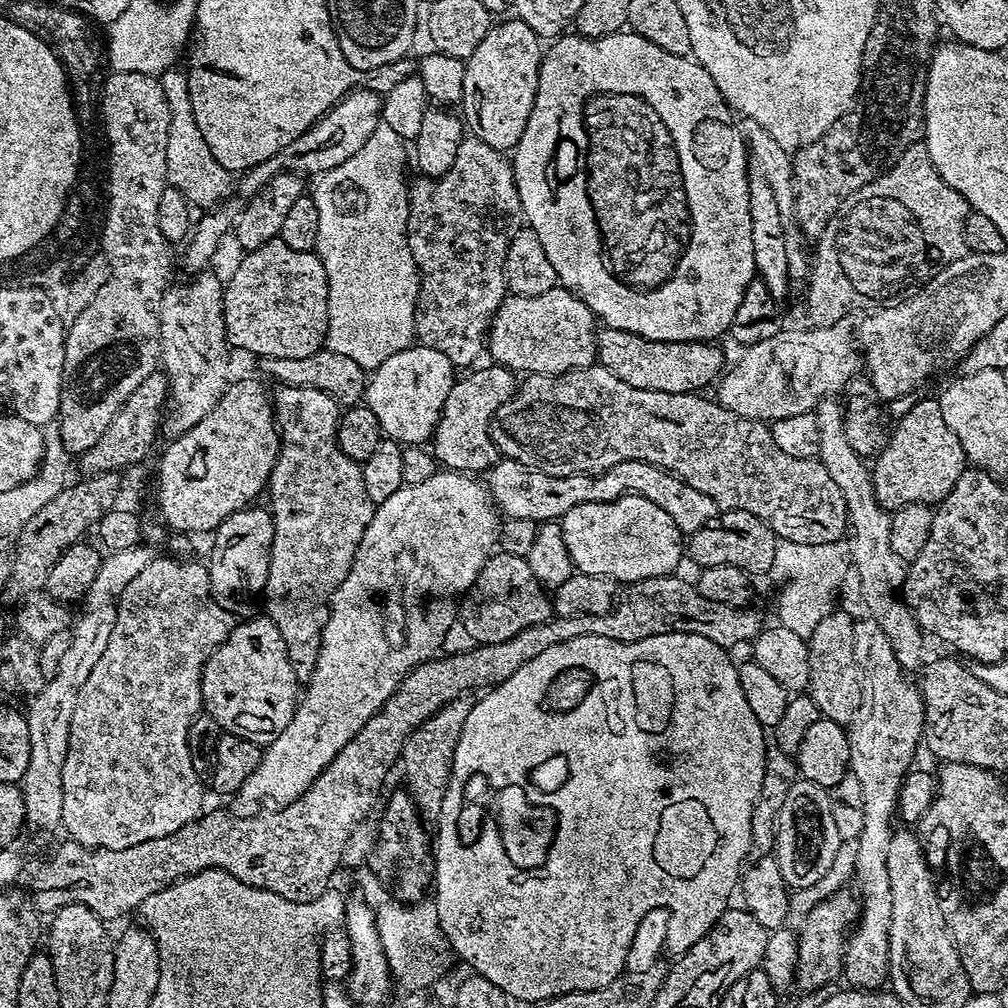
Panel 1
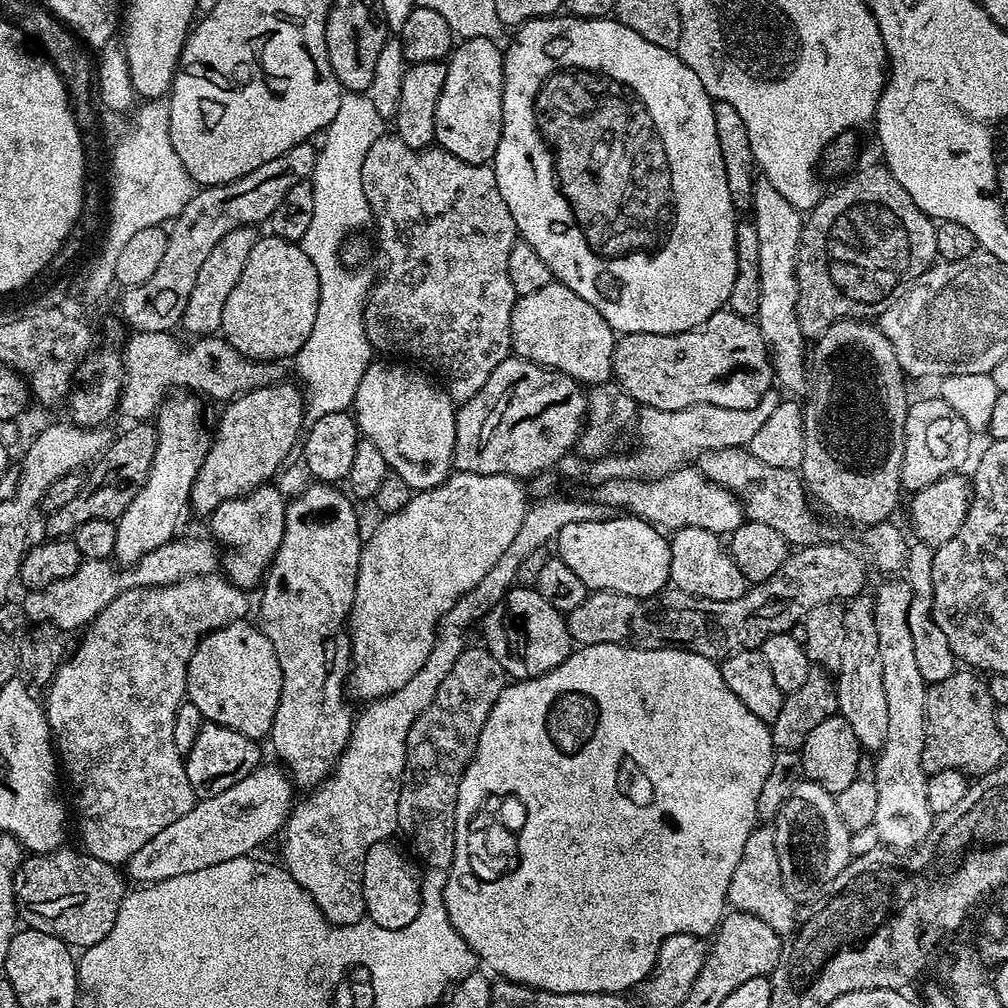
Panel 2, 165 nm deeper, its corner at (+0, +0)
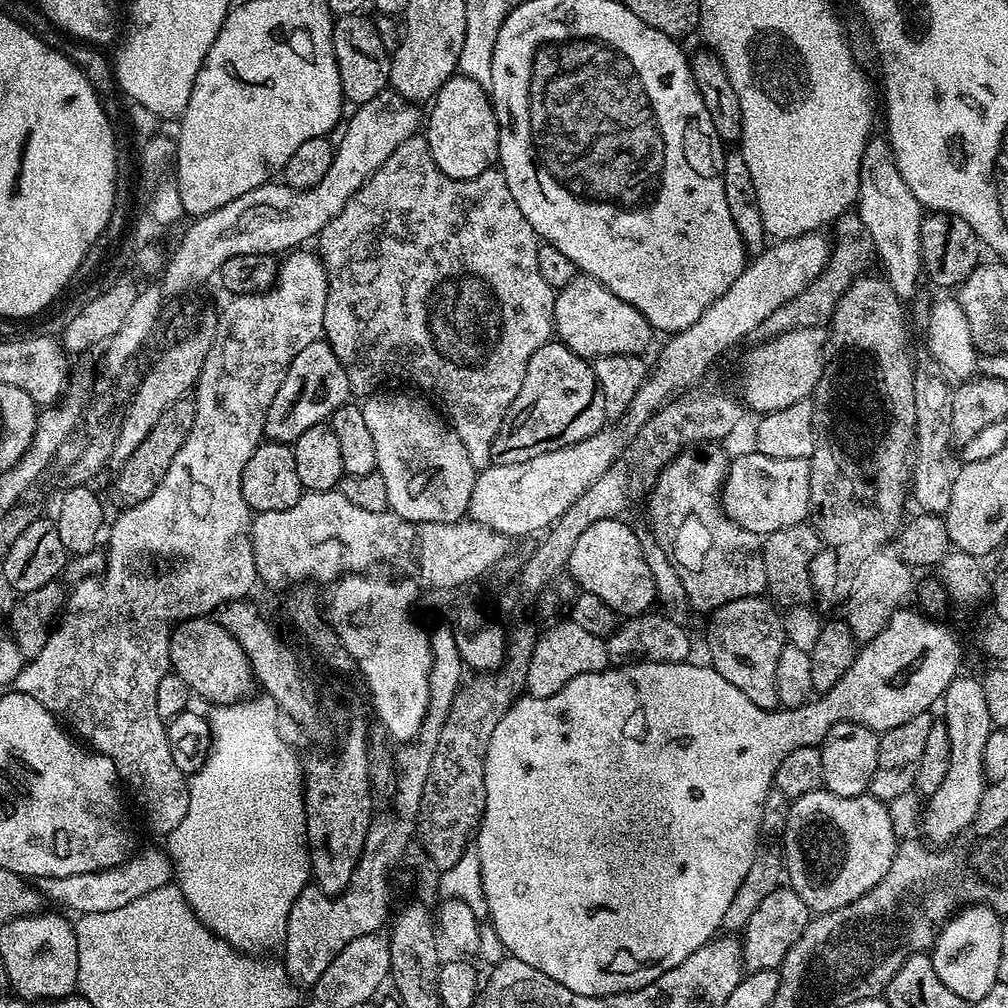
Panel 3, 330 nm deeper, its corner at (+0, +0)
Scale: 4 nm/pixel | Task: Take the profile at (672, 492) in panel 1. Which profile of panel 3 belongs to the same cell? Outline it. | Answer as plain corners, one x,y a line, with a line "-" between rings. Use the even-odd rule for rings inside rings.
749,450
741,456
731,457
728,474
722,485
724,513
738,526
763,538
769,532
803,524
809,519
813,507
810,474
812,465
798,458
770,458
766,454

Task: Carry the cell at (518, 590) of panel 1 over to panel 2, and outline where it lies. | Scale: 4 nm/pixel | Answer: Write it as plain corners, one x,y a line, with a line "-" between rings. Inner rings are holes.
514,586
506,597
508,612
516,619
518,627
524,631
524,648
511,648
504,640
490,644
490,651
509,677
520,675
543,677
554,670
574,651
574,641
568,632
568,621
546,598
542,598
535,587
520,588

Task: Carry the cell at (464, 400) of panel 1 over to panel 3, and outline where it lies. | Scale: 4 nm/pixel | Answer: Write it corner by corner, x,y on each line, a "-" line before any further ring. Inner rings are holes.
559,342
543,344
530,358
522,386
508,407
506,423
496,436
492,459
497,464
526,462
547,452
591,438
605,427
603,395
595,370
585,357

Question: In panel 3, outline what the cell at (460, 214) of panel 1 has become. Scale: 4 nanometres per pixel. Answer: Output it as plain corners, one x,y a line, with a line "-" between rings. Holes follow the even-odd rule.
417,134
406,138
406,142
402,142
402,146
398,146
390,158
386,158
386,162
382,162
382,166
378,166
376,173
370,177
364,185
358,189
355,194
348,199
346,206
342,206
342,210
334,218
330,218
330,222
326,222
326,226
321,230
318,237
318,255
324,261
324,269
326,270
326,278
328,279
328,293
326,294
326,314
324,315
324,335
323,339
328,341
328,345
334,350
334,354
338,354
338,360
342,362
342,370
346,370
346,378
350,382
353,393
360,398
367,398
373,392
383,389
388,379
396,380
401,376
404,380
409,380
412,384
417,384
419,391
424,394
433,392
440,399
439,407
442,409
443,415
446,417
452,429
458,434
458,438
462,438
462,446
466,446
466,454
470,454
470,462
478,470
483,470
493,463
492,447
496,441
497,434
502,431
506,417
508,415
508,407
514,402
514,398
518,394
518,390
522,386
522,378
526,374
526,366
530,362
530,358
534,354
534,350
541,348
543,344
549,343
554,329
552,327
552,315
554,314
554,302
556,301
557,289
550,286
550,282
546,282
546,278
542,278
542,273
538,270
538,250
542,243
537,236
534,226
530,226
530,222
526,222
526,214
522,214
522,210
518,210
518,202
514,202
514,194
510,194
510,186
506,186
506,178
504,173
499,170
489,170
478,174
478,178
470,178
469,180
455,180
446,174
442,174
442,170
438,170
438,166
434,162
434,158
430,154
430,146
428,145
427,135

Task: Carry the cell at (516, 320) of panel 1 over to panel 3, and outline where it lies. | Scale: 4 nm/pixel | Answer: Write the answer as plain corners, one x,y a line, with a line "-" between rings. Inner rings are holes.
577,274
569,284
559,289
552,315
554,336
574,354
585,358
608,355
634,355
646,353
652,344
652,323
630,302
622,302
618,294
606,290
602,282
592,276

